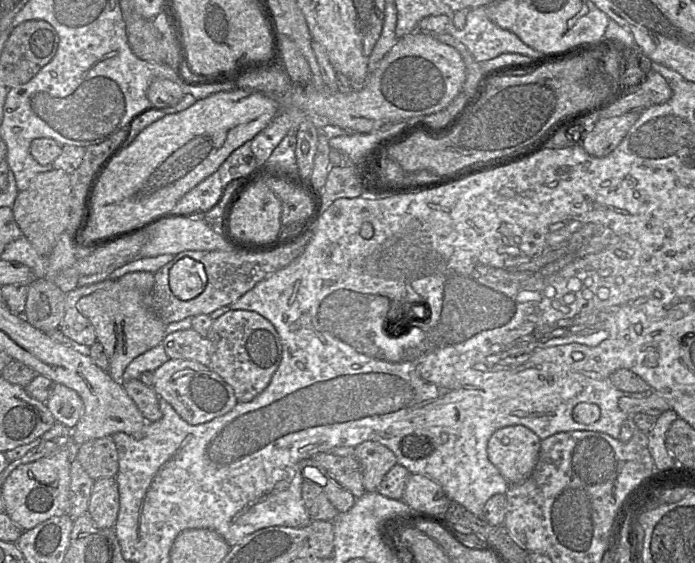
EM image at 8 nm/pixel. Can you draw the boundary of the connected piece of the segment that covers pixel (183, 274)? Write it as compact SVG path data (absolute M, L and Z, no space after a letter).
M190 257L178 260L169 271L169 287L175 297L189 301L200 295L207 284L204 265Z

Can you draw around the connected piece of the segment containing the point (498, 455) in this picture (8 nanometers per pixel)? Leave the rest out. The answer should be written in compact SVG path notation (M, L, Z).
M524 425L505 426L492 433L487 454L509 484L519 484L533 472L541 439Z

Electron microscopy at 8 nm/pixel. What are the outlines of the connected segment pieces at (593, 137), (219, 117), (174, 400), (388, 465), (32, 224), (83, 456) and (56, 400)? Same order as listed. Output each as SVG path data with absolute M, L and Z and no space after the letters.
M630 112L621 116L599 119L580 145L592 157L608 156L623 140L639 118L639 114Z
M234 89L231 91L220 91L206 98L197 100L192 106L188 107L187 109L178 113L165 115L163 118L150 124L135 137L135 139L128 147L124 149L118 148L118 155L110 162L107 169L100 177L93 196L93 211L88 227L84 234L85 238L91 240L121 230L130 229L143 224L144 222L150 220L158 214L170 212L177 204L177 202L181 199L181 197L183 197L198 183L210 176L213 172L217 171L220 165L234 150L242 146L245 142L251 141L260 131L267 127L273 120L273 118L277 115L279 109L280 106L275 100L259 92Z
M169 359L153 371L153 389L191 425L199 425L225 415L239 402L233 388L209 367L185 359Z
M365 441L355 447L354 457L360 464L365 491L377 491L386 473L397 464L394 453L375 441Z
M51 169L33 177L27 189L20 191L11 207L14 218L25 236L42 256L49 256L59 235L69 223L71 211L70 174Z
M111 436L93 439L80 445L76 459L93 479L116 477L118 453Z
M54 384L46 406L57 423L72 429L78 423L83 413L83 402L72 389Z

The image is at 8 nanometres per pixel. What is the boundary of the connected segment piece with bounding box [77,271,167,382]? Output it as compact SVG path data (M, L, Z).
M137 271L130 272L114 280L110 288L98 290L95 293L82 297L77 302L77 309L93 325L97 342L99 342L107 355L109 368L108 374L116 381L123 381L123 373L128 364L137 356L147 350L158 346L166 336L166 326L146 306L146 296L154 285L154 273Z

